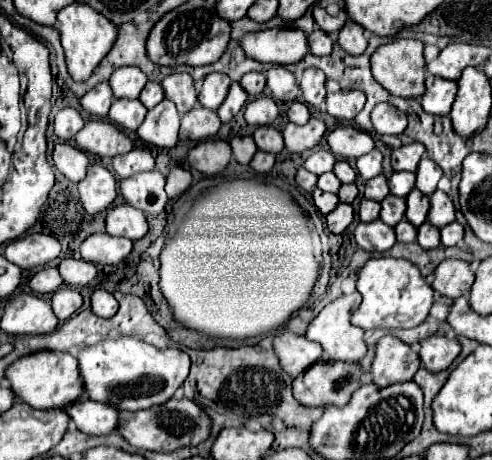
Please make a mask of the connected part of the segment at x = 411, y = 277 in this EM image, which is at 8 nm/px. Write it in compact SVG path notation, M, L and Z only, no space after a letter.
M371 258L361 270L357 278L357 292L363 296L361 306L351 316L351 324L361 330L375 330L375 328L415 328L419 326L431 306L435 290L425 282L419 268L403 258Z

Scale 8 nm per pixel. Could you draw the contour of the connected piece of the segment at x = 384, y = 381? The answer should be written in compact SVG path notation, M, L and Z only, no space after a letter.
M383 336L377 342L375 358L371 364L371 382L385 388L395 382L409 382L419 370L419 356L413 354L411 346L403 344L393 336Z

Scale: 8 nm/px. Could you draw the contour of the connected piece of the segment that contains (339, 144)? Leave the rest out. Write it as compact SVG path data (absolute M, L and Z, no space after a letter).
M339 126L327 136L331 152L339 158L359 158L375 148L373 138L353 126Z

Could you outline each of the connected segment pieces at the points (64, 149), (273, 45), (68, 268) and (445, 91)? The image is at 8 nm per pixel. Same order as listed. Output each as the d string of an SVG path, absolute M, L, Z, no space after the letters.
M63 142L63 144L57 144L53 150L53 164L69 182L77 184L83 180L83 176L87 172L89 158L77 146Z
M271 28L247 32L239 46L245 56L269 64L295 64L307 54L307 34L297 28Z
M63 258L63 260L59 260L57 268L59 268L59 274L63 276L63 282L71 284L71 286L85 286L97 274L95 264L85 262L81 258Z
M427 76L425 94L421 96L421 106L429 114L449 114L455 94L457 94L455 82L443 80L439 76Z

